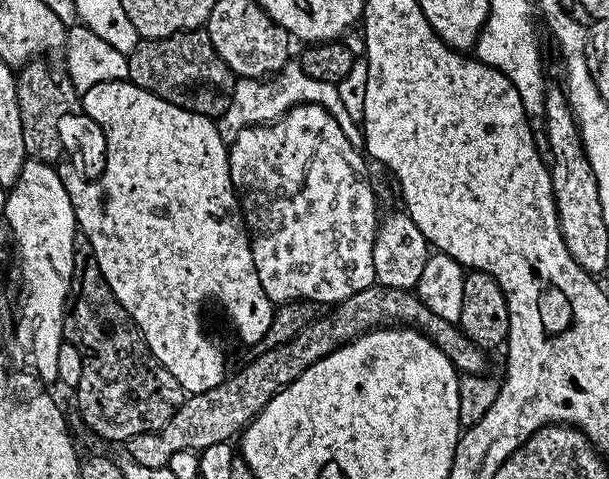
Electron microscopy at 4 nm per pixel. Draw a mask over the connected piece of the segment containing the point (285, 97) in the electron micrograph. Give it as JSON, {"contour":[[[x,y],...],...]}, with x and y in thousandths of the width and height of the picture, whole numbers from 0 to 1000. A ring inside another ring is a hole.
{"contour":[[[489,134],[466,138],[458,150],[435,165],[430,163],[396,163],[388,173],[378,225],[353,248],[358,276],[368,286],[369,299],[379,301],[394,276],[412,263],[437,263],[442,255],[453,255],[471,230],[496,217],[522,217],[534,221],[555,251],[562,276],[568,284],[583,290],[588,280],[588,255],[575,246],[568,234],[567,219],[555,196],[553,173],[535,167],[516,167],[516,159],[502,159],[502,150]]]}

